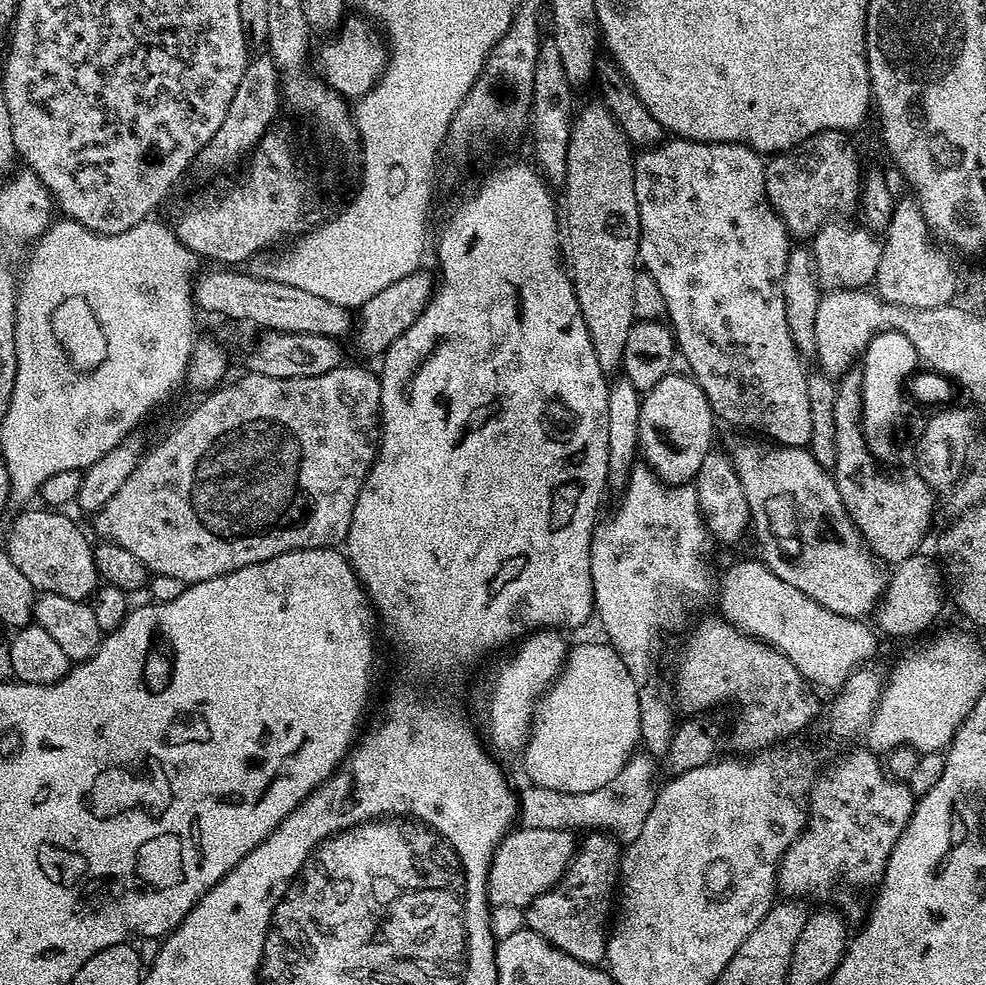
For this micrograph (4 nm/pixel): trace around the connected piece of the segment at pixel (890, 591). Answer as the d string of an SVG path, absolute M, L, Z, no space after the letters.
M919 552L895 565L881 601L874 614L877 629L892 638L908 638L930 627L942 610L946 600L946 584L941 565L931 556Z

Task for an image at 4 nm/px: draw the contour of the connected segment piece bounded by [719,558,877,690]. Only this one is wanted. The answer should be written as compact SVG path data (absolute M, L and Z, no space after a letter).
M759 558L740 560L725 570L724 577L720 580L719 615L735 625L738 631L751 636L753 640L760 640L771 648L777 648L782 655L790 658L790 662L794 662L794 666L809 684L820 690L843 688L852 672L867 665L871 661L868 659L876 652L877 633L871 628L872 633L864 625L867 623L863 619L854 620L849 616L834 614L834 610L826 610L818 602L814 602L814 598L802 594L802 590L790 586L790 582L782 582L782 578L778 578Z

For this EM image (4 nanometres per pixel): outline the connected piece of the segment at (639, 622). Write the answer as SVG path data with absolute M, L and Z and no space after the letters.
M647 466L633 467L632 473L628 475L628 485L619 493L620 505L616 508L616 513L612 516L609 524L604 522L597 523L596 529L592 532L592 545L590 546L590 574L592 575L592 585L594 586L594 616L604 627L607 643L612 645L612 649L626 662L626 670L635 678L637 684L644 686L652 676L652 659L656 656L656 639L660 636L660 631L664 626L672 621L676 616L678 606L684 608L688 600L696 600L699 596L704 596L712 588L712 572L706 566L706 554L710 537L707 528L704 526L704 520L700 516L700 507L696 497L696 489L691 483L677 484L669 486Z

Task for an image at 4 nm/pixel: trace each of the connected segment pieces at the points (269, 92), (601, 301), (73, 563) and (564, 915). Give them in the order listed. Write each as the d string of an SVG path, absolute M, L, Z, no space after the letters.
M267 54L253 55L238 82L238 90L234 90L226 119L222 121L222 126L218 126L218 134L214 134L214 138L210 138L210 142L206 142L204 149L196 155L195 167L200 167L208 176L216 176L219 172L235 173L260 139L270 131L271 124L268 123L275 118L279 108L282 108L280 72L276 69L274 58Z
M595 102L596 104L588 104L581 111L580 109L575 113L573 117L573 121L571 124L571 138L569 140L569 144L567 146L567 160L566 160L566 170L565 176L562 181L562 188L564 188L564 200L562 196L562 202L566 204L566 218L564 217L564 236L566 239L566 262L569 269L569 275L572 277L572 284L575 286L575 296L578 298L579 309L582 310L583 320L586 322L586 328L590 331L590 340L594 345L594 352L598 357L598 364L600 368L602 368L604 374L606 376L613 375L617 373L620 368L622 351L625 350L625 344L627 335L632 329L633 324L635 323L635 316L633 314L633 304L634 304L634 278L636 277L639 265L639 250L640 250L640 234L641 234L641 220L640 215L638 214L638 204L637 204L637 194L634 193L634 170L633 166L635 164L635 157L632 146L622 134L620 127L618 127L616 120L612 115L609 114L609 110L602 102Z
M47 506L32 508L24 512L12 524L8 532L8 545L6 551L10 562L18 566L19 572L30 582L30 586L37 593L62 594L62 598L74 598L75 600L87 601L95 596L96 589L101 587L102 579L95 568L95 554L93 552L93 541L88 541L88 536L60 510L53 510Z
M607 831L589 832L592 833L584 841L579 841L564 876L528 905L526 926L546 938L546 942L578 958L583 964L599 965L608 950L614 897L618 892L622 844L615 840L615 835Z

